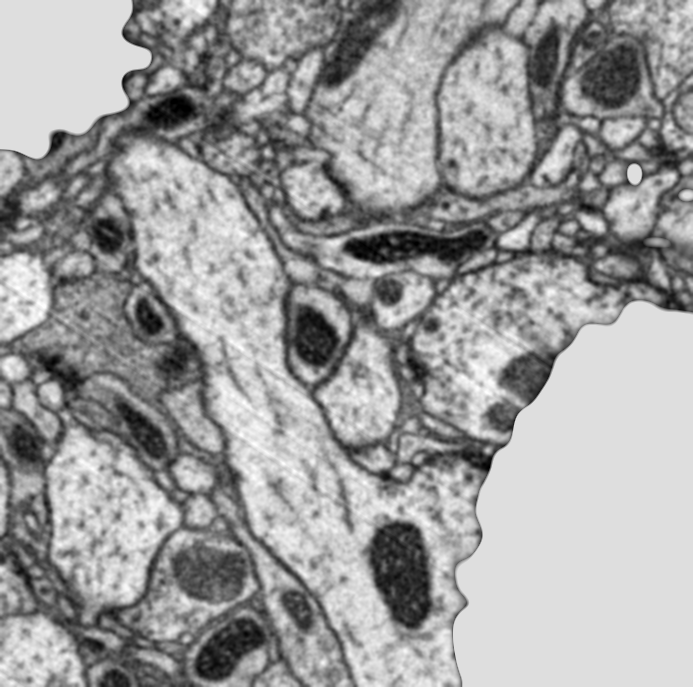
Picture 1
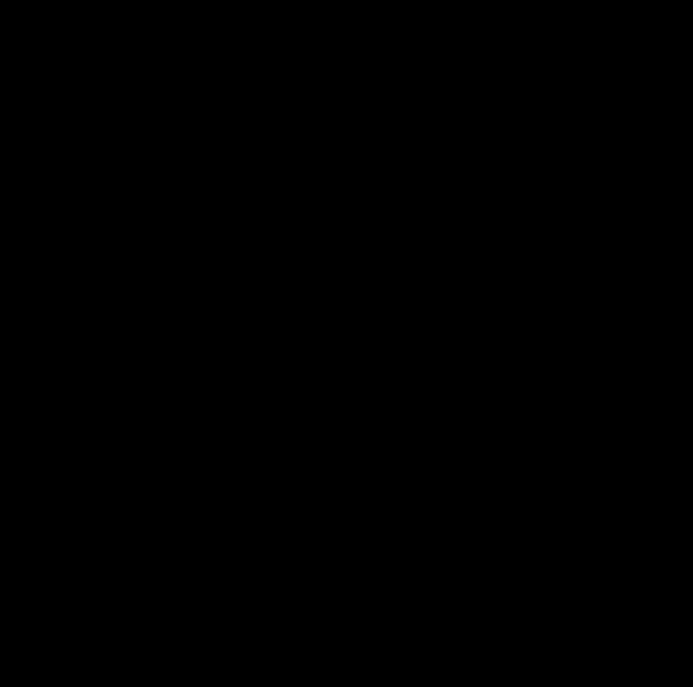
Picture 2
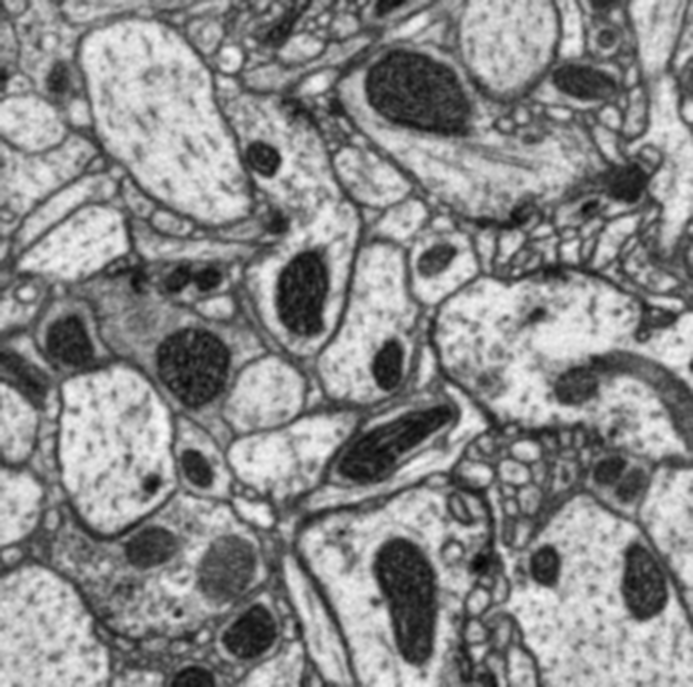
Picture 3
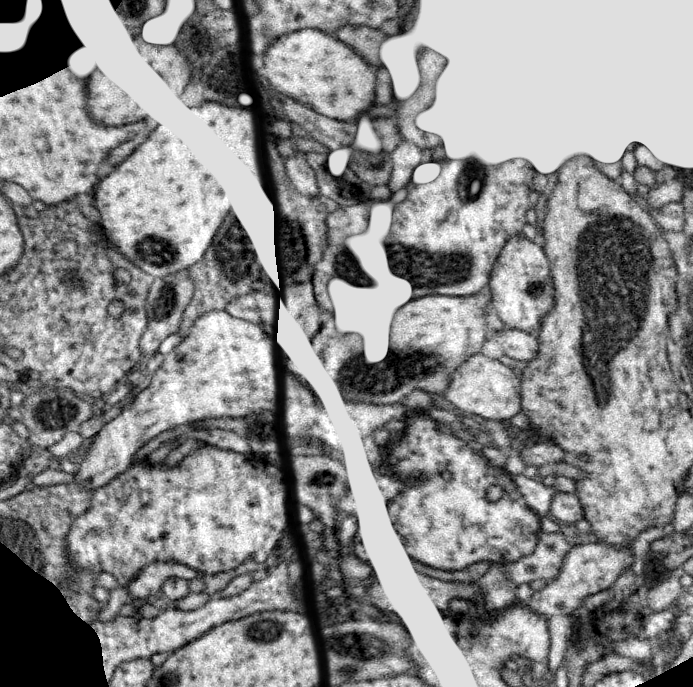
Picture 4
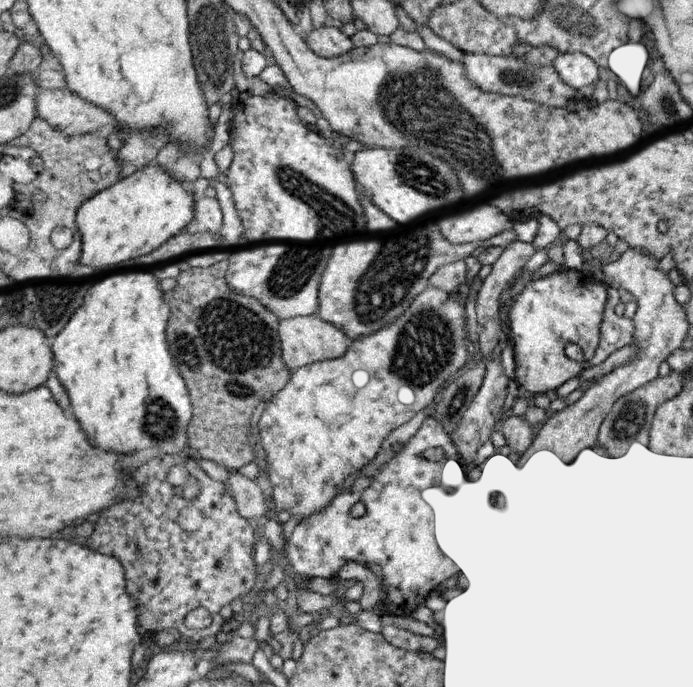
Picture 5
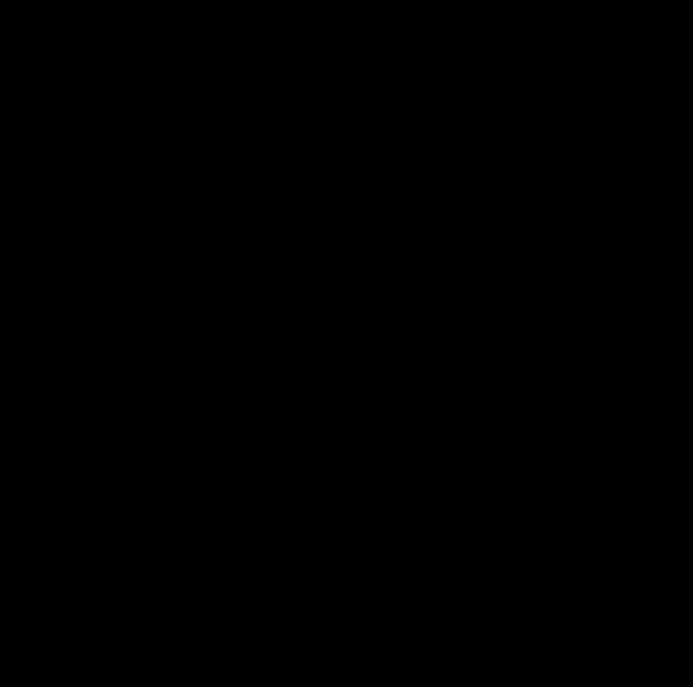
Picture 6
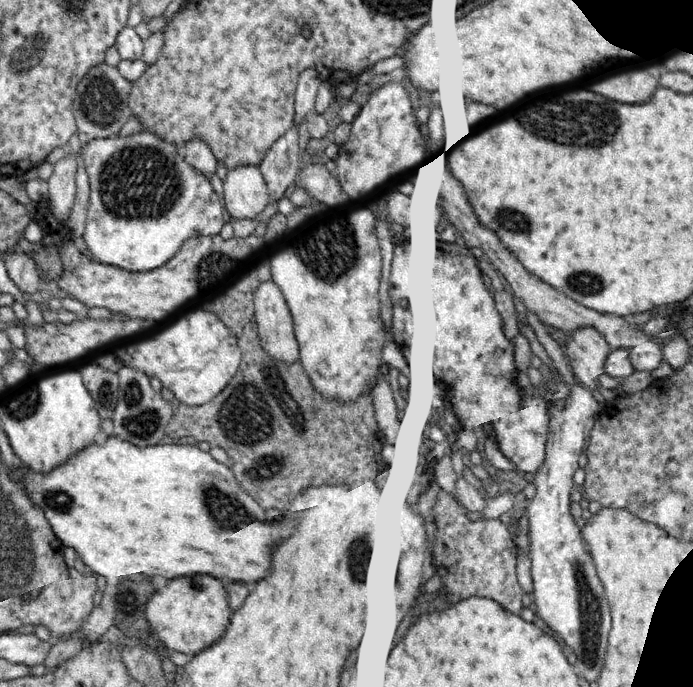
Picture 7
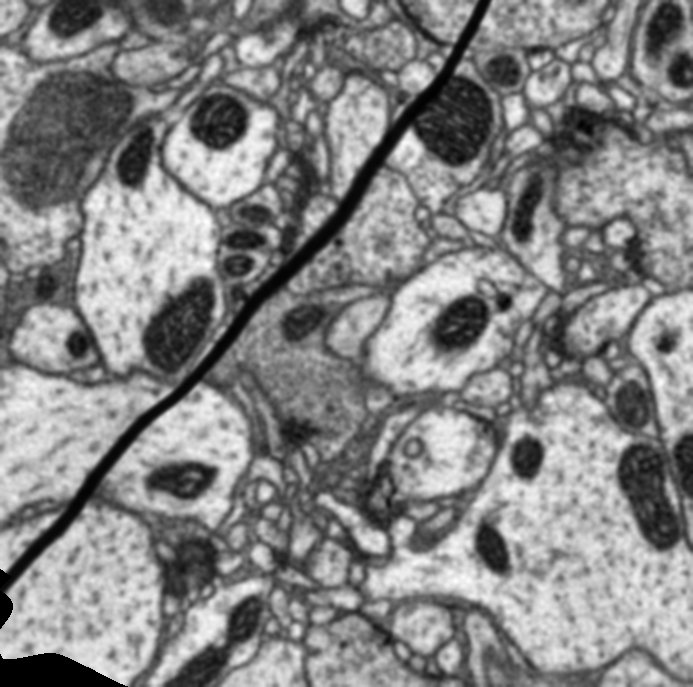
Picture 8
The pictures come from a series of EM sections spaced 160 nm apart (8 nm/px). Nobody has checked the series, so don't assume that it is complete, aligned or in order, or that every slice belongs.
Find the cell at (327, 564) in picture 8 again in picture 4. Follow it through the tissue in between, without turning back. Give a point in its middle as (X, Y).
(213, 511)

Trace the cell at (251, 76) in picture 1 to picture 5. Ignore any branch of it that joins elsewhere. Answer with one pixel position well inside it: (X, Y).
(331, 42)

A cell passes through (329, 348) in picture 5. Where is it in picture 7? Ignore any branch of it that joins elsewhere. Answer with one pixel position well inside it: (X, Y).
(275, 324)

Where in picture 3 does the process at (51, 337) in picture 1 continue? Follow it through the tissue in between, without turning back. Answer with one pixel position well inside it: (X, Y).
(196, 367)

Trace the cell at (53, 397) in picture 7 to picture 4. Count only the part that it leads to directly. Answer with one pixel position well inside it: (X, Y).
(316, 71)

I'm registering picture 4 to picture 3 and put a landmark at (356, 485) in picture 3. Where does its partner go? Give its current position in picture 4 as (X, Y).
(237, 426)

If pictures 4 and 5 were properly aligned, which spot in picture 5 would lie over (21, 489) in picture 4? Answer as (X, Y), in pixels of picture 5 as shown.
(304, 685)

